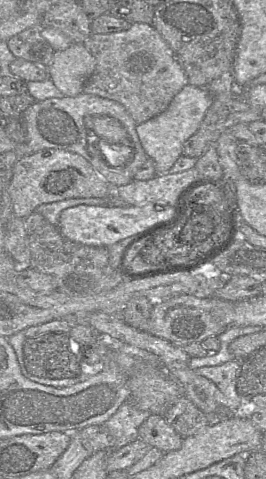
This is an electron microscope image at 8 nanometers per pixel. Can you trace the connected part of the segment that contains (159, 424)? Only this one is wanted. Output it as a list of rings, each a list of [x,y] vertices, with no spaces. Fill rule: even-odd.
[[[151,414],[139,427],[139,439],[163,453],[180,449],[183,439],[164,416]]]

